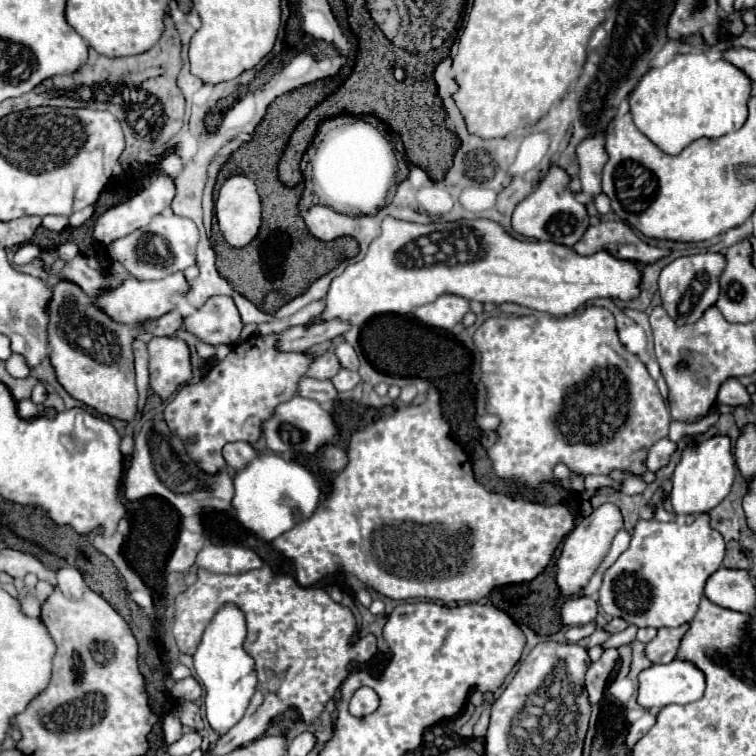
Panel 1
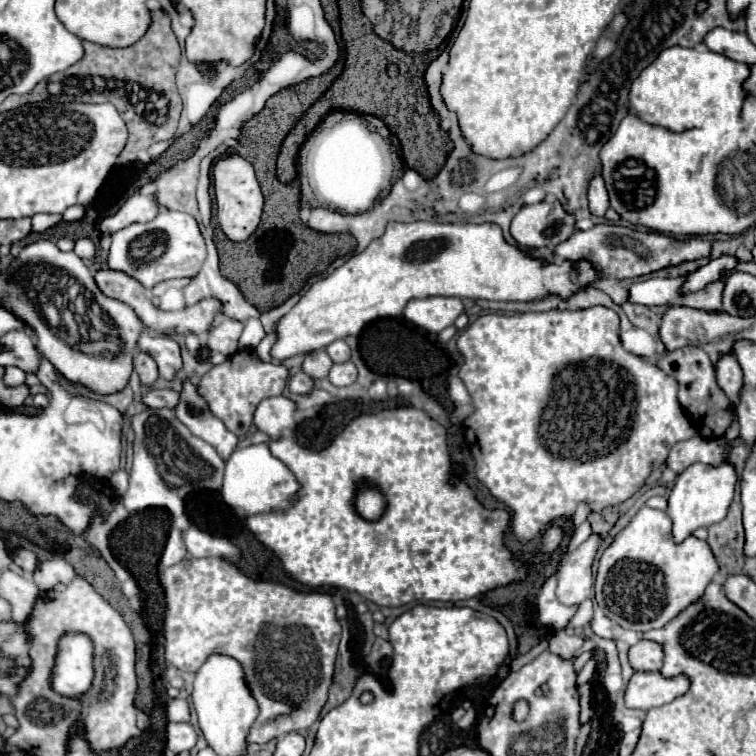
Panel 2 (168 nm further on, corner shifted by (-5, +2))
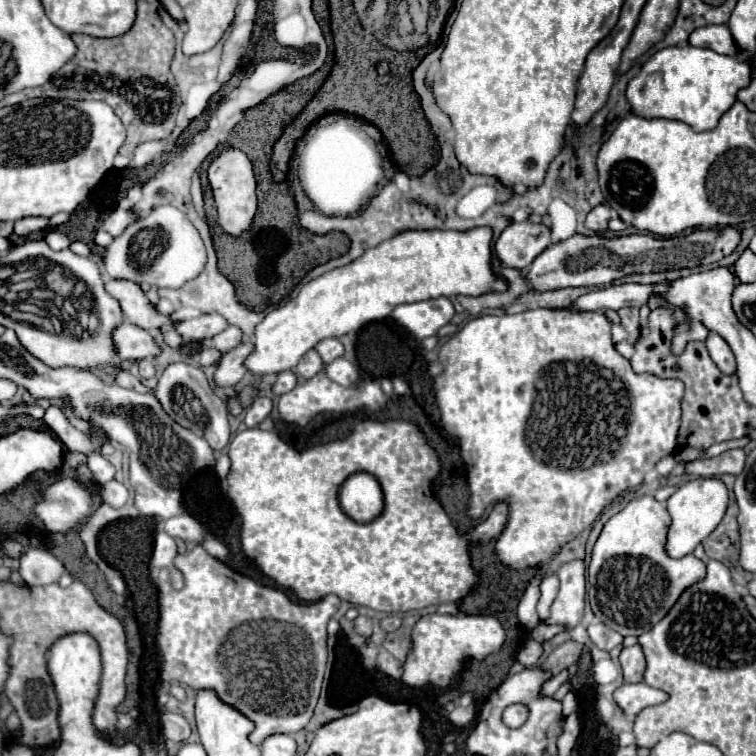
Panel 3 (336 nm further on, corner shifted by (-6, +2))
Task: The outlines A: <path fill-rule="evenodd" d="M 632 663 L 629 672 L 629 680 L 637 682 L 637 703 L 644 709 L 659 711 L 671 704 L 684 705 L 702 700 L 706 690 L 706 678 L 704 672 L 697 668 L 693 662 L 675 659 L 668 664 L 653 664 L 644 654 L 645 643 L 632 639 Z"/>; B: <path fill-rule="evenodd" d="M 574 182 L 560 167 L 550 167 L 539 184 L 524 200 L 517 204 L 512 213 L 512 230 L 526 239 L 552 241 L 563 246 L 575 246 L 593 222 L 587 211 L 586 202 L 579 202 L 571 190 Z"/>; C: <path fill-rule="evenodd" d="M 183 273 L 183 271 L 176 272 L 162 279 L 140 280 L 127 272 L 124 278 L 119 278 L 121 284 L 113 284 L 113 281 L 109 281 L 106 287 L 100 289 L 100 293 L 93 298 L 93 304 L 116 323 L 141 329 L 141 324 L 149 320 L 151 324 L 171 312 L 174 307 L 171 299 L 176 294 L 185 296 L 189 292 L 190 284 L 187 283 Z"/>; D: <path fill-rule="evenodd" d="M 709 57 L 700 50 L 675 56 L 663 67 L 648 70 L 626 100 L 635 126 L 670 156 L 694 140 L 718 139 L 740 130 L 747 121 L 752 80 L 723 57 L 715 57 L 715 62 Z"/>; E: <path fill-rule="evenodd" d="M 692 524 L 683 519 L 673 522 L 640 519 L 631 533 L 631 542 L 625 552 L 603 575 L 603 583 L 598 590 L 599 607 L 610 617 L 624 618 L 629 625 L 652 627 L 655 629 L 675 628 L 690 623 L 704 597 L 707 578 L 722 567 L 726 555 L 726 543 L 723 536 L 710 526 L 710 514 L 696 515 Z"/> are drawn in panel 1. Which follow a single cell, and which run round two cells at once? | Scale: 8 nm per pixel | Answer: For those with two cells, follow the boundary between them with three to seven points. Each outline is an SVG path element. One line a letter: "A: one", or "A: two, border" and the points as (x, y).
A: two, border (653, 664), (646, 667), (638, 675), (638, 694)
B: one
C: one
D: one
E: one

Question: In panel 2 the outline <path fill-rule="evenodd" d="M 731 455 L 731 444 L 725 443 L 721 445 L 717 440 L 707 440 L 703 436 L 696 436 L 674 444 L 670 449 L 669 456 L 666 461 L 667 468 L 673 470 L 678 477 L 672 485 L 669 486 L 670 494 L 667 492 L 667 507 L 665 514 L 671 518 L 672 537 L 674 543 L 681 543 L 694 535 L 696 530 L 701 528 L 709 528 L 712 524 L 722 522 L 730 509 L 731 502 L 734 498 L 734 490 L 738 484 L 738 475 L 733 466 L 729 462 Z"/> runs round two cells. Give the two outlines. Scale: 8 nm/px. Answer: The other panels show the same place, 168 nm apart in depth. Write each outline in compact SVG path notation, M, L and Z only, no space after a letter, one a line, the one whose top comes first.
M696 433L693 438L672 446L666 465L679 475L695 463L720 466L723 462L729 461L730 455L731 444L721 445L717 440L707 440Z
M729 461L720 466L708 466L695 463L678 475L667 492L667 507L665 514L671 518L672 537L674 543L681 543L694 535L696 530L709 528L712 524L722 522L730 509L734 498L734 490L738 484L738 475Z

